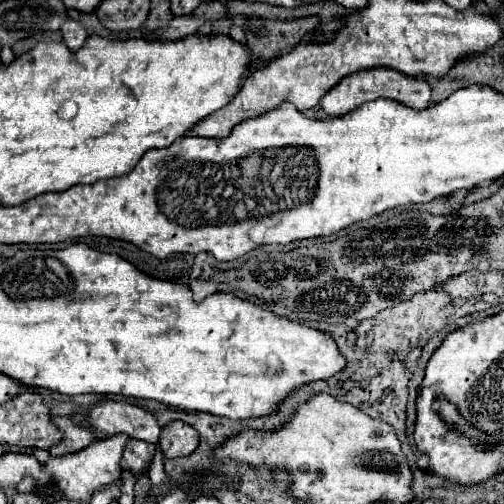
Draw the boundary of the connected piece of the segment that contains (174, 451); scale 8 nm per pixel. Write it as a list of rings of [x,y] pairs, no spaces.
[[[171,421],[163,431],[161,431],[161,439],[159,439],[159,447],[161,453],[165,457],[181,457],[181,455],[189,455],[191,451],[195,451],[195,447],[199,445],[199,435],[197,431],[183,423],[183,421]]]

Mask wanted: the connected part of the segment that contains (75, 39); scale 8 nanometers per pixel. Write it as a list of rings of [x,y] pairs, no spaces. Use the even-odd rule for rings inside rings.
[[[67,19],[67,21],[61,25],[61,33],[63,33],[65,45],[67,45],[71,51],[79,49],[79,47],[85,43],[85,39],[87,39],[85,27],[83,27],[79,21],[75,21],[75,19]]]

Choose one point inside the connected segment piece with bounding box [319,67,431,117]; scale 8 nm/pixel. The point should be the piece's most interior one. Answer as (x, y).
(357, 88)

